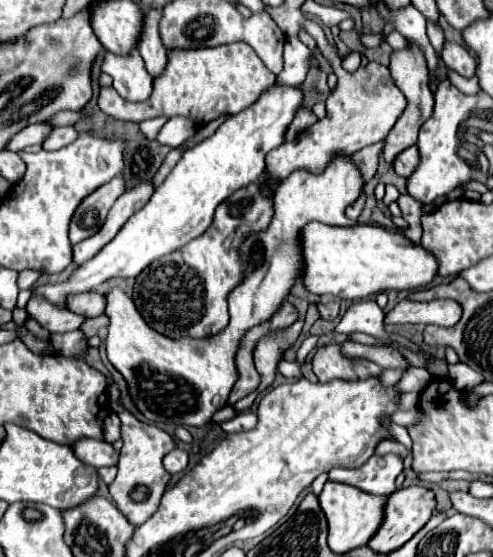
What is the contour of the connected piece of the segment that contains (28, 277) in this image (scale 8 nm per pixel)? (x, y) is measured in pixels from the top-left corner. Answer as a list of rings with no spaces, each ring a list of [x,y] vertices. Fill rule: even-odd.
[[[30,270],[20,272],[20,274],[18,274],[18,286],[20,286],[20,290],[32,288],[32,286],[36,284],[36,280],[40,278],[40,274],[42,274],[42,272],[30,272]]]

